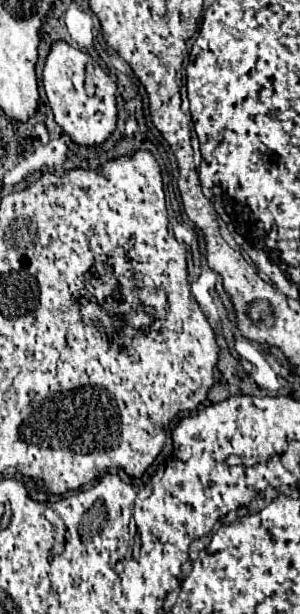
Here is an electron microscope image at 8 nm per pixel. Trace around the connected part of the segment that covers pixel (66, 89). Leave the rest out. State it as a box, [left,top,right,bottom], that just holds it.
[43,42,117,146]

